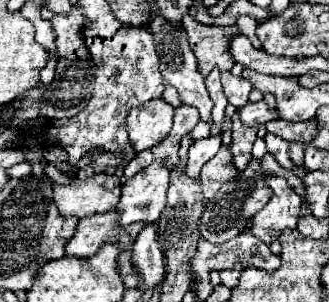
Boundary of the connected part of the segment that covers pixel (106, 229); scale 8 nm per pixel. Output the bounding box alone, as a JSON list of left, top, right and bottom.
[65,211,145,259]

